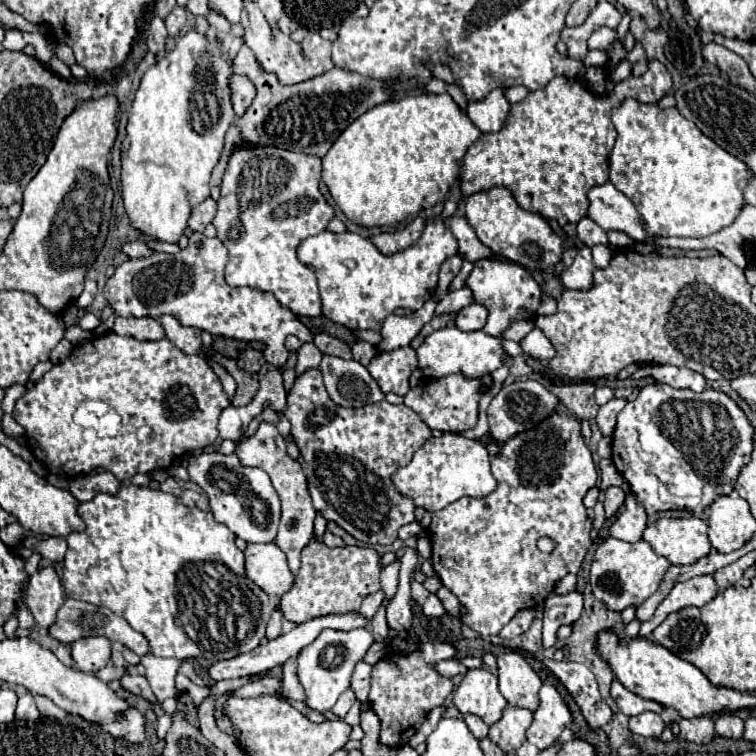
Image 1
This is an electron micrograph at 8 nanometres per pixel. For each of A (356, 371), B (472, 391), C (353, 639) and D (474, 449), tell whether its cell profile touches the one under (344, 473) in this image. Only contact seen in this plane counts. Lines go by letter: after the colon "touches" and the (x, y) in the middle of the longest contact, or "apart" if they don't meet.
A: touches (342, 405)
B: touches (418, 416)
C: apart
D: touches (403, 466)

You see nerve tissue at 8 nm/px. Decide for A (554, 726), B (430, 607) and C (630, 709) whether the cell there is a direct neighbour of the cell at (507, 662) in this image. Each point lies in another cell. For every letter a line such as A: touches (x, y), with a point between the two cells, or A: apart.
A: touches (538, 696)
B: apart
C: apart

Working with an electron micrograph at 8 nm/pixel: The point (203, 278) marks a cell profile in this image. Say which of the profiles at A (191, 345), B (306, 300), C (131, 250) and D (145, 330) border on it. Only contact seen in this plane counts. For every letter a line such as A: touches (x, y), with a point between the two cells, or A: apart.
A: touches (179, 322)
B: touches (247, 286)
C: touches (140, 257)
D: touches (137, 317)

